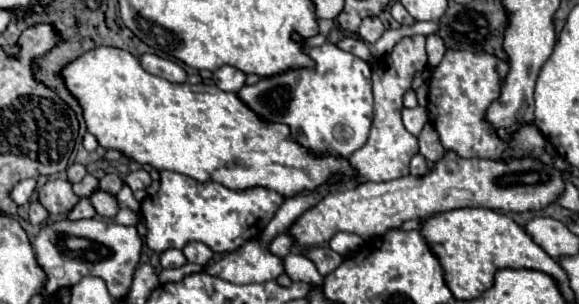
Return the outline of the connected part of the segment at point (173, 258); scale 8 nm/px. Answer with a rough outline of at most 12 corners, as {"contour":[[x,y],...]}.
{"contour":[[182,250],[162,252],[160,262],[164,268],[184,266],[188,260]]}

